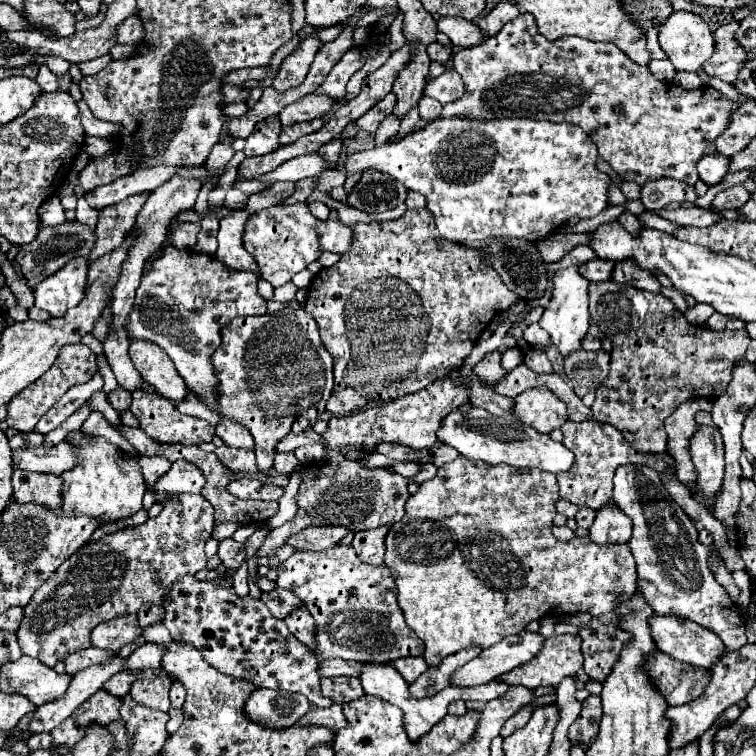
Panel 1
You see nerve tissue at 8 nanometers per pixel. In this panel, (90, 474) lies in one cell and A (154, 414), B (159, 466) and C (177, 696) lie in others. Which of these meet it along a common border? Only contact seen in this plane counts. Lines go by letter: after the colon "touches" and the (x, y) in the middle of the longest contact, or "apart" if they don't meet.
A: apart
B: touches (142, 474)
C: apart

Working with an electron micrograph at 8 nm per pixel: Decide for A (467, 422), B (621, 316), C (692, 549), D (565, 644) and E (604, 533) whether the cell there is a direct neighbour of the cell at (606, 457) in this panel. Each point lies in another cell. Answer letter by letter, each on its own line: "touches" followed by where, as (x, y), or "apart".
A: touches (574, 458)
B: touches (626, 440)
C: touches (629, 463)
D: apart
E: touches (604, 504)

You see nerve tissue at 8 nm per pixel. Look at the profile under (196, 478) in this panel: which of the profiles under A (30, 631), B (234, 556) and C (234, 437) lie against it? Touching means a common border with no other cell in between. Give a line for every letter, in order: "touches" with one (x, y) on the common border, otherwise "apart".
A: touches (185, 492)
B: apart
C: apart

